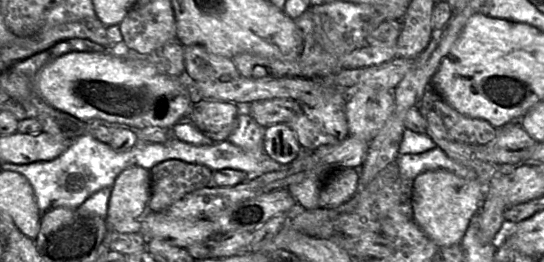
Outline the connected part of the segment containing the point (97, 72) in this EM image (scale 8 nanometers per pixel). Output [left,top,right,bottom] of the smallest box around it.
[37,44,197,129]

